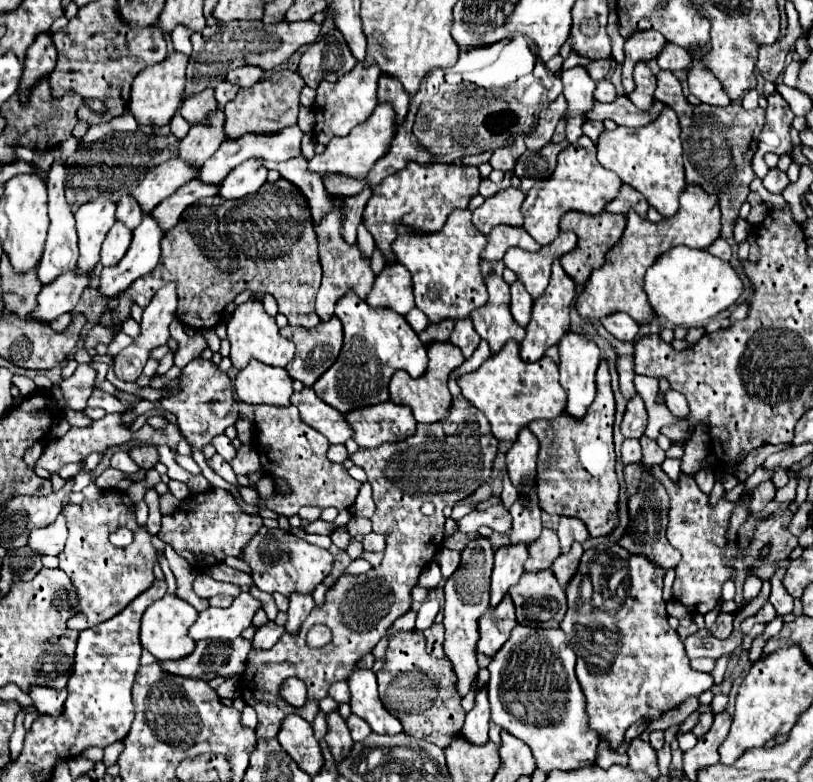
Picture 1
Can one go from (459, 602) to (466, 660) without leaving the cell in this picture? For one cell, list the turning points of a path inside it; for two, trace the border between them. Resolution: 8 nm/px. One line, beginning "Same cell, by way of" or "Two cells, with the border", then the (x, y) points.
Same cell, by way of (452, 620), (452, 642)

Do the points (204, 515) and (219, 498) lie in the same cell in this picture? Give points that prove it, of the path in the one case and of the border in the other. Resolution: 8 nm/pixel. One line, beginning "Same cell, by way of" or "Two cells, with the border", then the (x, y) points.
Same cell, by way of (209, 505)

